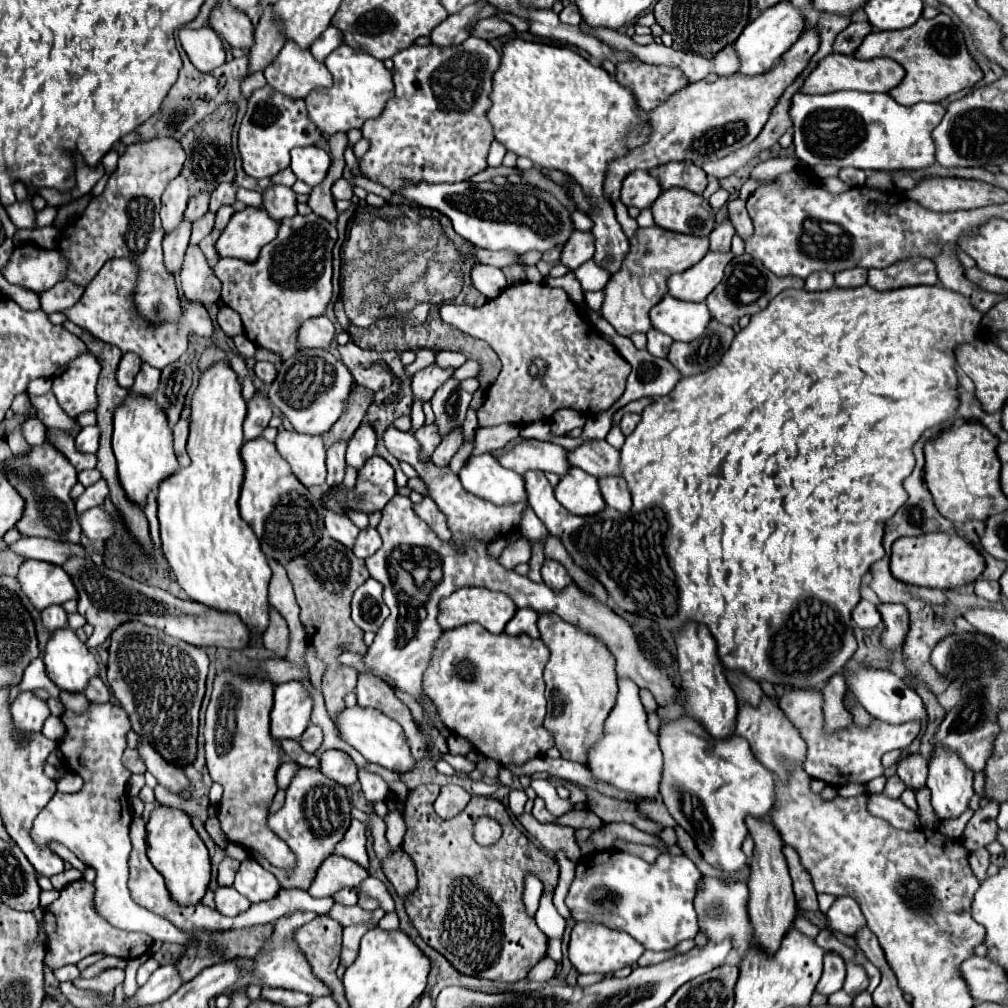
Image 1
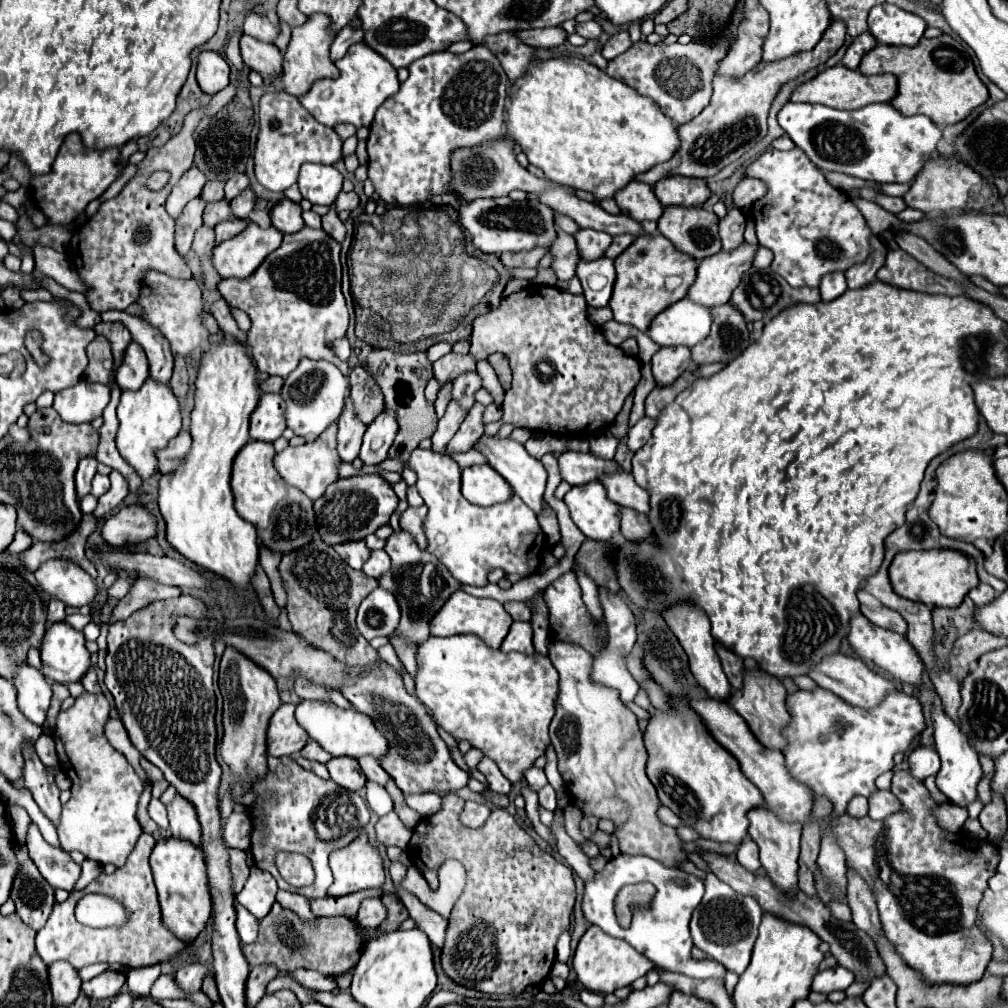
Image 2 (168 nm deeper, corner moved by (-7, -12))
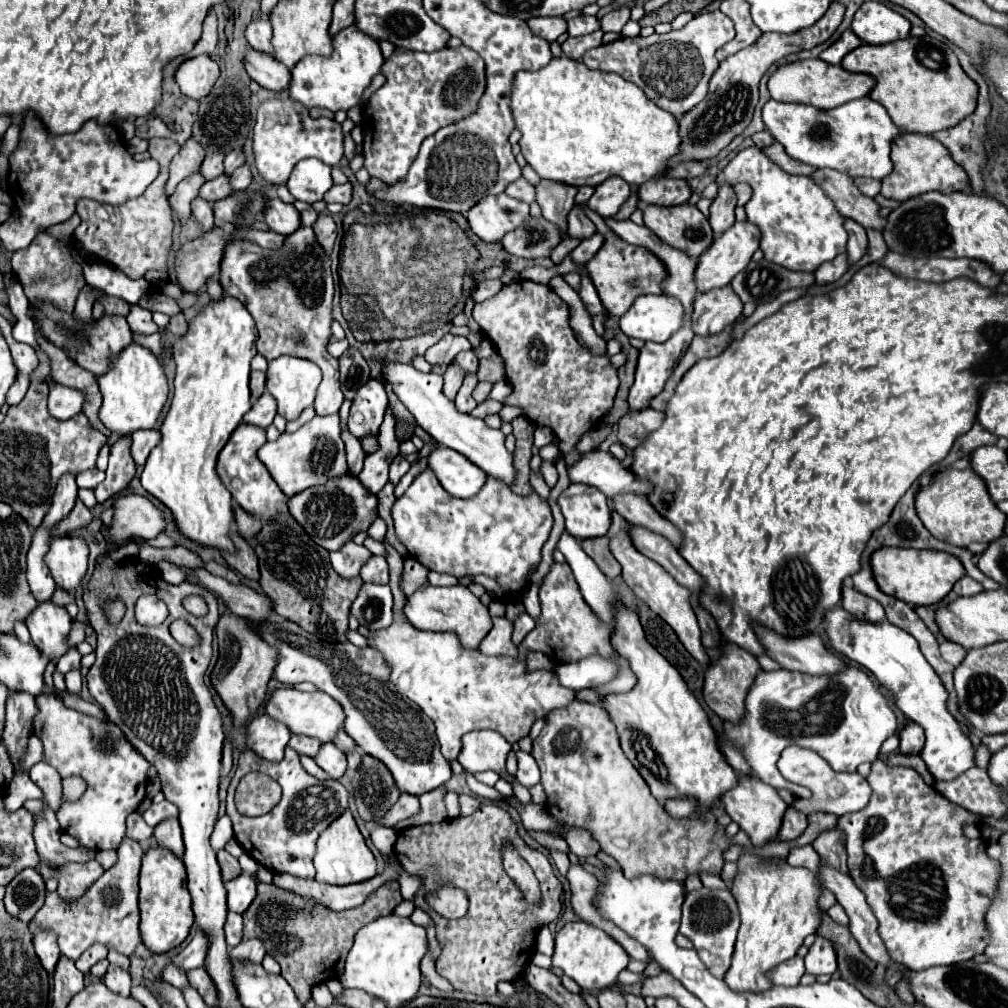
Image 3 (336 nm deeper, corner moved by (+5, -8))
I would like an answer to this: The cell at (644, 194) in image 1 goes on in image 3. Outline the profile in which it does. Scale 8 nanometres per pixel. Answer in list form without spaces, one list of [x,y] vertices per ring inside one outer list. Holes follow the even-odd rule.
[[[610,176],[608,180],[604,180],[604,184],[596,188],[592,198],[588,200],[588,206],[596,210],[600,216],[608,218],[618,214],[628,196],[630,196],[630,184],[620,176]]]

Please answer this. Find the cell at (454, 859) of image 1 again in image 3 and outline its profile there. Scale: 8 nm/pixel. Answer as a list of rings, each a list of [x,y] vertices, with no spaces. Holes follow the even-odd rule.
[[[482,804],[468,818],[458,816],[454,820],[442,820],[436,824],[400,830],[398,840],[394,844],[394,852],[398,862],[410,874],[424,878],[426,882],[432,882],[430,866],[438,864],[442,882],[464,890],[468,896],[468,914],[458,920],[448,920],[436,910],[432,910],[424,900],[424,890],[418,892],[414,898],[414,904],[426,910],[436,924],[436,938],[442,950],[436,960],[436,972],[442,978],[446,978],[456,990],[494,996],[498,982],[512,982],[524,974],[534,954],[538,932],[550,922],[554,922],[560,914],[562,882],[554,874],[554,868],[548,858],[542,852],[528,848],[528,844],[518,836],[518,826],[506,810],[498,808],[496,804]],[[506,844],[514,846],[514,850],[530,864],[530,868],[538,876],[538,904],[530,904],[524,898],[522,890],[514,884],[514,880],[506,876],[502,864],[502,848]]]

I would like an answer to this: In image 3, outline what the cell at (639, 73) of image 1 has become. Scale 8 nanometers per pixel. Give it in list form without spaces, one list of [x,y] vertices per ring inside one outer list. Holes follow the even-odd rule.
[[[720,10],[700,12],[682,30],[672,30],[668,34],[654,32],[648,38],[618,38],[616,42],[588,50],[582,62],[592,70],[616,72],[624,80],[634,82],[656,106],[678,118],[704,100],[708,80],[720,64],[714,52],[732,38],[734,24],[726,14]]]

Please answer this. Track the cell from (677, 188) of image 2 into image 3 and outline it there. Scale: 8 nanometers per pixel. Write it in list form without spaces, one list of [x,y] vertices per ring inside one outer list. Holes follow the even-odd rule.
[[[658,178],[648,180],[638,188],[638,196],[646,204],[658,204],[658,206],[678,206],[686,204],[692,196],[692,190],[686,180],[676,178]]]

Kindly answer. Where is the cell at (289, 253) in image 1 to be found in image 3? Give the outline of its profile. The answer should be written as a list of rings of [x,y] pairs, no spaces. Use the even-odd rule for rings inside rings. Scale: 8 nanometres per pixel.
[[[300,226],[294,234],[290,234],[284,242],[282,248],[278,250],[270,250],[270,248],[262,248],[254,242],[232,242],[222,258],[222,272],[220,272],[220,284],[224,288],[226,296],[238,298],[246,310],[252,314],[254,322],[256,322],[256,330],[258,330],[258,340],[256,340],[256,348],[258,354],[262,354],[268,362],[272,362],[274,358],[282,356],[282,354],[290,354],[290,356],[298,356],[298,358],[306,358],[316,362],[322,372],[324,372],[324,380],[322,386],[318,388],[318,396],[316,396],[316,414],[320,416],[330,416],[330,414],[338,414],[342,402],[344,402],[344,394],[340,390],[340,372],[338,372],[338,360],[328,352],[328,344],[332,338],[332,296],[334,296],[334,284],[332,284],[332,274],[330,274],[330,256],[324,252],[324,248],[318,244],[314,230]]]

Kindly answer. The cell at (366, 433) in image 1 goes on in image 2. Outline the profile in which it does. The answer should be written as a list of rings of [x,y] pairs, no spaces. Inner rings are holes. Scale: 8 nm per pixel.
[[[386,408],[384,412],[380,412],[380,416],[376,416],[376,420],[372,420],[372,424],[364,434],[364,442],[360,450],[360,458],[364,460],[364,464],[376,466],[384,462],[396,432],[398,432],[396,412]]]

